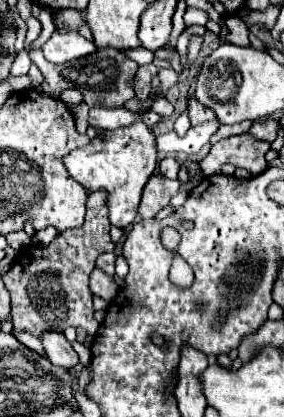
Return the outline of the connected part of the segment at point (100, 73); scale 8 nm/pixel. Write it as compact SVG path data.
M30 49L28 55L30 55L32 63L44 75L44 83L40 85L42 95L60 97L62 91L66 91L66 89L78 89L84 95L84 103L88 103L88 107L106 107L106 109L124 107L124 103L134 97L134 89L132 89L130 81L134 77L138 65L116 49L98 49L92 55L86 55L76 61L62 63L62 65L50 65L50 61L44 59L42 49Z

